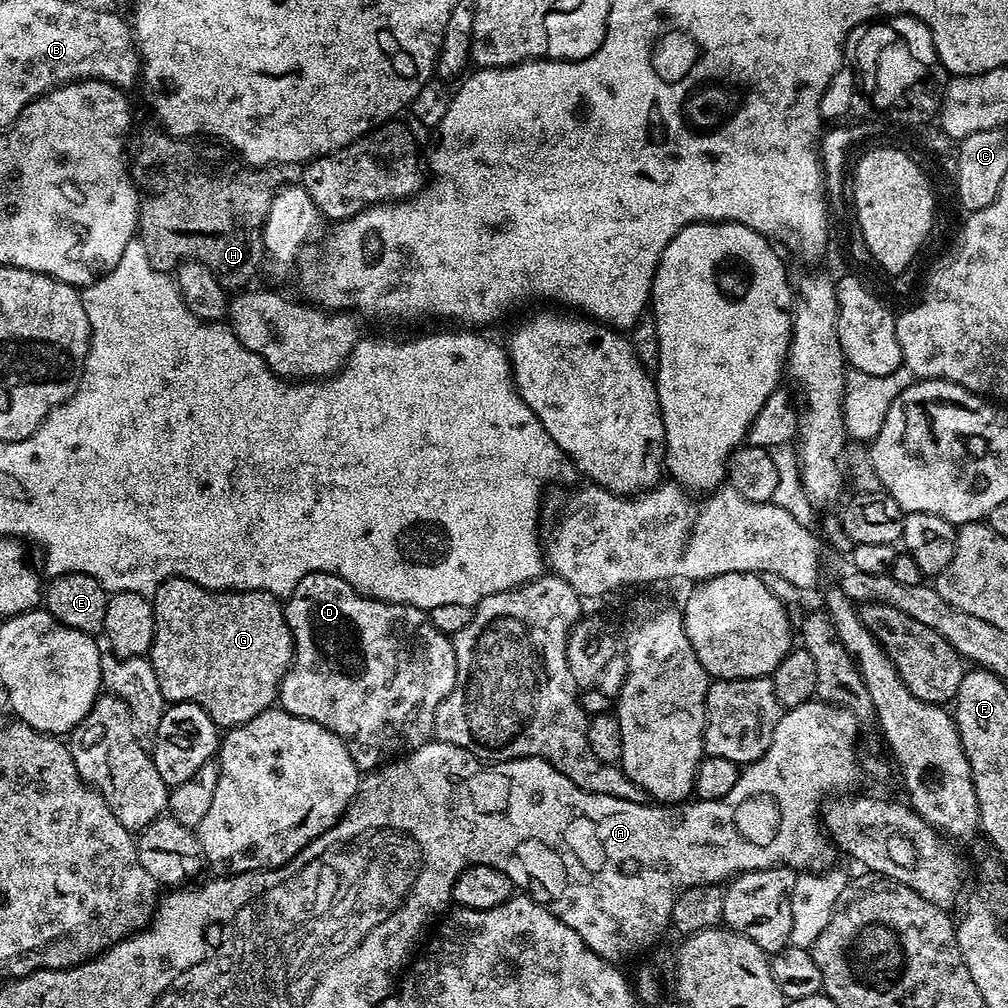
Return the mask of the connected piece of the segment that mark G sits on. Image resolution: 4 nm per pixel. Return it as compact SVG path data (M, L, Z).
M181 576L170 578L158 586L156 595L151 597L152 613L156 629L152 639L152 651L150 659L154 666L154 674L158 678L158 690L162 690L162 698L165 702L173 704L197 704L216 723L217 729L227 730L237 728L250 718L262 714L267 708L273 707L277 703L280 694L280 683L288 672L288 667L292 664L292 631L284 617L283 603L277 597L271 596L269 592L214 592L211 588L203 588L194 582L190 582Z

